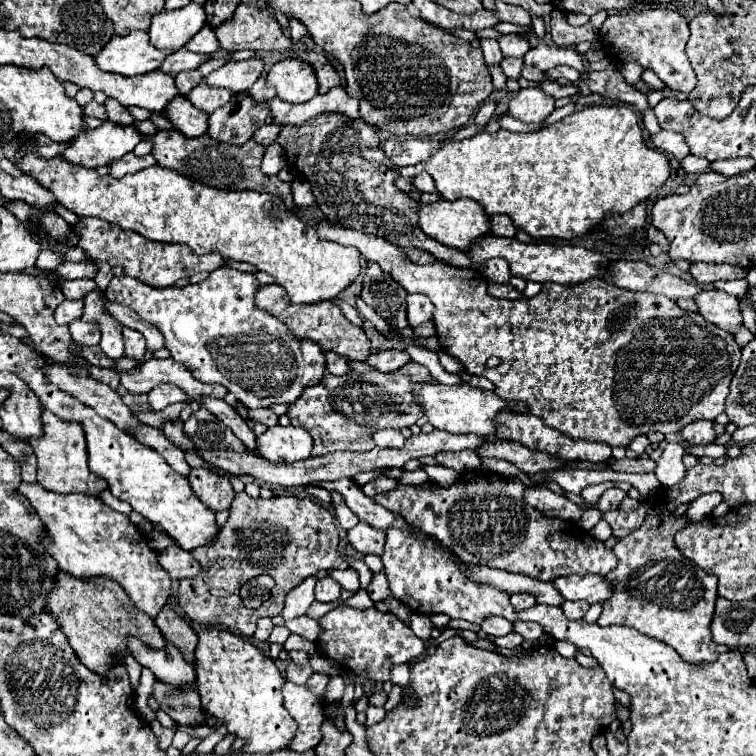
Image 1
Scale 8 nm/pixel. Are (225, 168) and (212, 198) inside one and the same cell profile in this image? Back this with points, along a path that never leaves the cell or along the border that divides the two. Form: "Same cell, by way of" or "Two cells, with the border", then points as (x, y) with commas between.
Two cells, with the border (166, 168), (173, 169), (173, 171), (177, 171), (177, 173), (193, 181), (198, 181), (215, 189), (231, 191), (251, 190), (273, 195)

